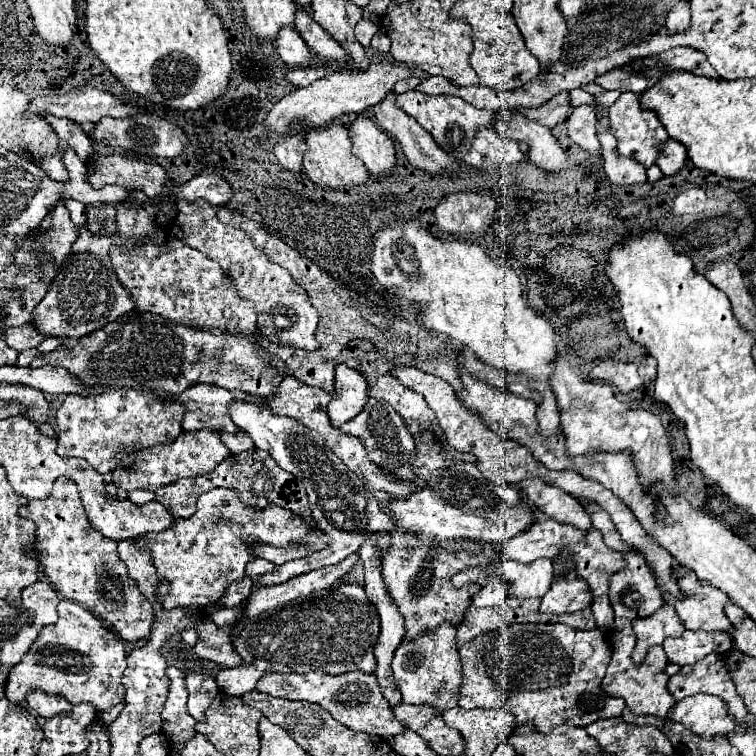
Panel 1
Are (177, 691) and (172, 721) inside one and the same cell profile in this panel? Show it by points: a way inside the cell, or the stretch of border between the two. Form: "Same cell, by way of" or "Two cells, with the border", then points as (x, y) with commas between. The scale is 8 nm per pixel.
Same cell, by way of (169, 707)

